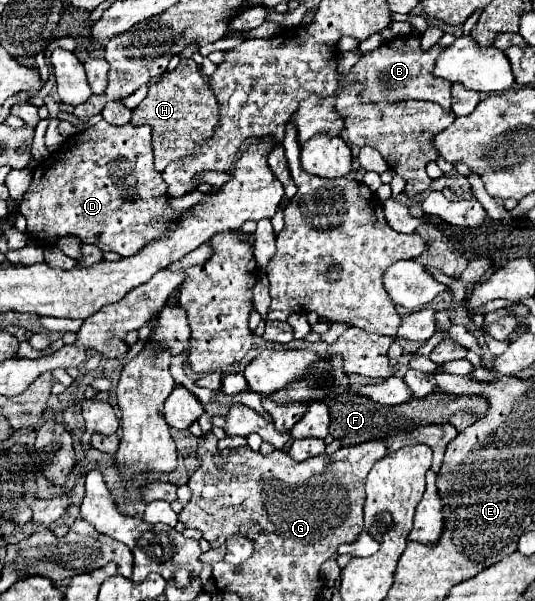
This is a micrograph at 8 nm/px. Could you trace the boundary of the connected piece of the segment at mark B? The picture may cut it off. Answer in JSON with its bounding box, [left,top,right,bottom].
[339,35,451,109]

